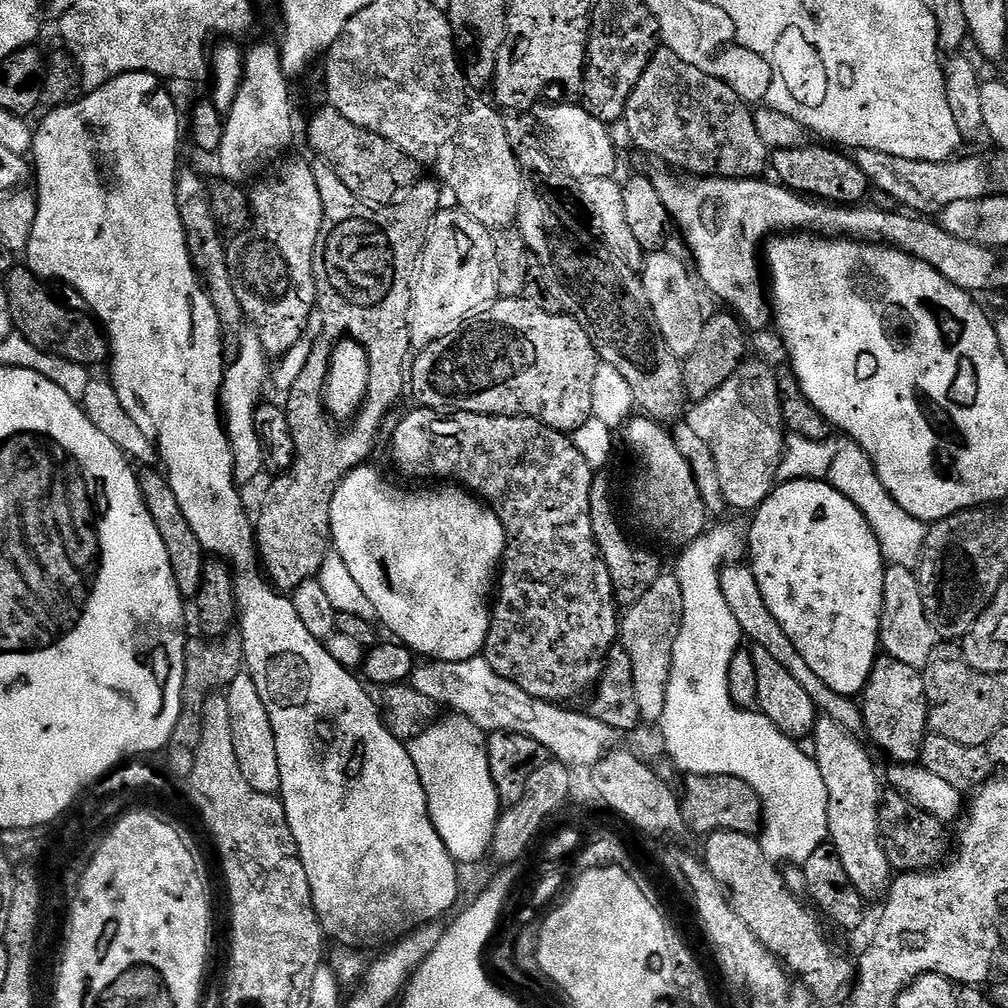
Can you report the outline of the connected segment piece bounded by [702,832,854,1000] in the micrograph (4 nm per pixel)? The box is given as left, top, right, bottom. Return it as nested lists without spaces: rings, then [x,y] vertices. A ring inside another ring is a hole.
[[[710,832],[705,840],[708,841],[702,851],[704,865],[728,893],[734,914],[754,930],[754,938],[758,938],[768,952],[773,952],[789,973],[797,972],[805,984],[801,985],[815,999],[816,996],[820,1000],[843,997],[854,980],[853,961],[851,964],[843,960],[832,949],[823,926],[804,909],[805,901],[788,889],[783,871],[762,854],[759,839],[747,832]]]

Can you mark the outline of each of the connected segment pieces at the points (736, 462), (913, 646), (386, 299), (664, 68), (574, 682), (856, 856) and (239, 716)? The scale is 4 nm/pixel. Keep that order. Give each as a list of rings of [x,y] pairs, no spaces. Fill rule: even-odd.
[[[745,359],[740,368],[710,398],[695,401],[687,409],[686,422],[710,446],[729,509],[755,513],[777,487],[776,472],[784,457],[786,425],[776,381],[776,368],[764,360]]]
[[[906,566],[885,567],[880,615],[880,648],[883,655],[894,658],[906,666],[923,670],[930,662],[930,654],[937,643],[938,637],[934,626],[930,626],[930,618],[926,618],[919,575]]]
[[[323,162],[313,167],[312,173],[318,182],[318,194],[322,194],[324,211],[324,235],[320,242],[318,255],[314,258],[314,278],[316,279],[316,307],[318,316],[324,319],[324,337],[313,346],[288,392],[286,411],[290,422],[290,434],[294,438],[296,457],[287,472],[277,475],[268,488],[260,513],[255,513],[256,551],[260,553],[263,575],[272,581],[277,592],[291,594],[302,582],[317,579],[322,570],[322,562],[328,557],[332,538],[332,499],[342,481],[355,468],[361,467],[364,460],[376,448],[380,427],[388,416],[388,411],[406,392],[406,365],[413,351],[408,315],[412,305],[412,285],[418,271],[428,231],[436,213],[441,211],[441,185],[435,179],[421,179],[407,198],[387,206],[369,206],[358,203],[356,195],[346,190],[346,182],[338,178],[335,168]],[[351,338],[360,344],[370,362],[370,382],[368,399],[360,411],[347,425],[345,432],[339,432],[337,421],[329,415],[324,403],[324,384],[328,378],[328,364],[332,361],[334,345]]]
[[[663,46],[657,47],[646,70],[642,70],[642,78],[638,78],[638,86],[634,86],[630,102],[626,102],[622,124],[628,127],[629,138],[646,155],[657,156],[664,163],[661,165],[692,178],[721,176],[724,180],[755,180],[770,168],[770,149],[758,135],[750,105],[738,98],[726,82],[710,78],[710,74],[698,70],[698,66],[690,66],[690,62],[678,58],[674,50]]]
[[[419,406],[413,407],[413,412],[408,412],[400,421],[396,424],[396,429],[392,432],[392,460],[405,472],[408,476],[413,476],[416,480],[432,480],[428,482],[455,482],[459,487],[469,491],[473,496],[484,501],[485,504],[491,508],[492,513],[502,522],[504,527],[504,533],[506,534],[507,548],[504,550],[504,558],[502,561],[502,567],[498,573],[498,595],[495,597],[494,603],[490,608],[490,615],[492,621],[488,627],[488,637],[484,643],[484,650],[482,658],[489,664],[493,670],[502,678],[506,678],[510,682],[514,682],[514,686],[518,686],[522,690],[526,690],[526,694],[530,694],[534,698],[539,700],[548,700],[552,704],[559,704],[561,706],[567,705],[568,700],[576,700],[580,695],[591,693],[595,689],[596,685],[600,683],[600,675],[604,673],[604,662],[608,658],[609,650],[614,647],[618,640],[618,633],[620,631],[620,622],[622,619],[621,613],[618,611],[618,605],[616,603],[616,591],[612,585],[612,579],[610,578],[610,570],[606,570],[606,562],[602,558],[600,553],[600,547],[598,542],[594,538],[594,526],[592,525],[592,519],[590,518],[590,494],[592,493],[592,481],[594,479],[594,470],[586,462],[586,458],[582,458],[582,454],[578,454],[578,446],[574,446],[571,435],[554,430],[550,426],[546,426],[542,422],[537,420],[531,420],[529,416],[480,416],[477,412],[442,412],[435,408],[421,408]]]
[[[821,715],[810,737],[811,743],[816,743],[814,759],[818,770],[822,770],[822,782],[826,782],[830,806],[828,840],[838,858],[842,858],[842,866],[846,866],[846,874],[858,891],[866,898],[883,897],[894,879],[894,871],[881,839],[882,776],[876,773],[867,750],[852,736],[855,735],[849,729]]]
[[[242,674],[238,678],[234,678],[227,685],[226,695],[228,705],[230,706],[230,726],[234,730],[234,754],[238,754],[238,766],[242,770],[242,778],[246,778],[246,782],[250,782],[250,786],[254,786],[254,790],[258,790],[267,796],[276,796],[280,791],[280,771],[278,770],[278,746],[274,746],[274,726],[270,726],[270,714],[266,714],[266,702],[262,702],[262,697],[258,695],[258,686],[254,686],[252,677]]]

